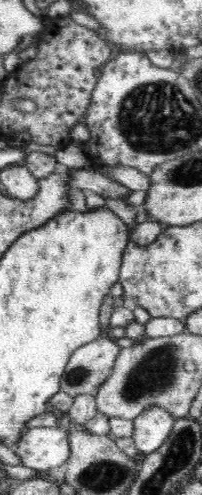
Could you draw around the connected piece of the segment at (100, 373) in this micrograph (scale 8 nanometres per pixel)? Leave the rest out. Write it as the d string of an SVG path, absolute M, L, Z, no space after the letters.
M107 334L80 345L68 357L68 365L60 377L61 390L73 399L82 393L96 397L100 383L112 375L112 365L118 353L120 345Z

